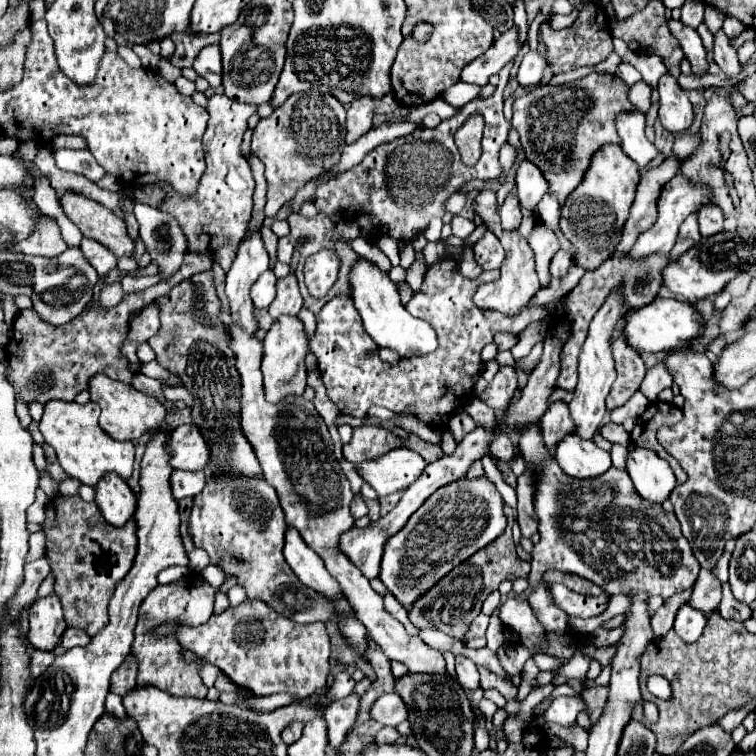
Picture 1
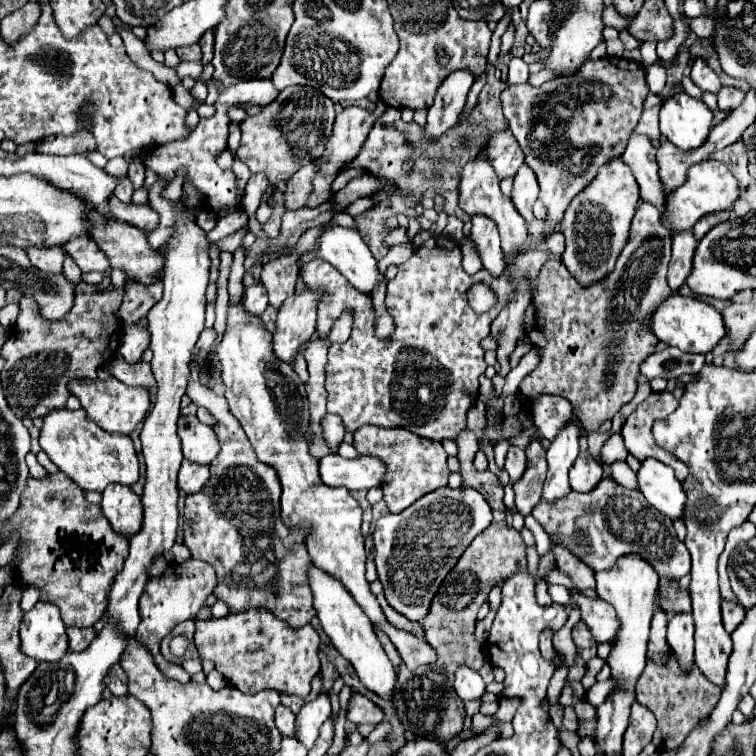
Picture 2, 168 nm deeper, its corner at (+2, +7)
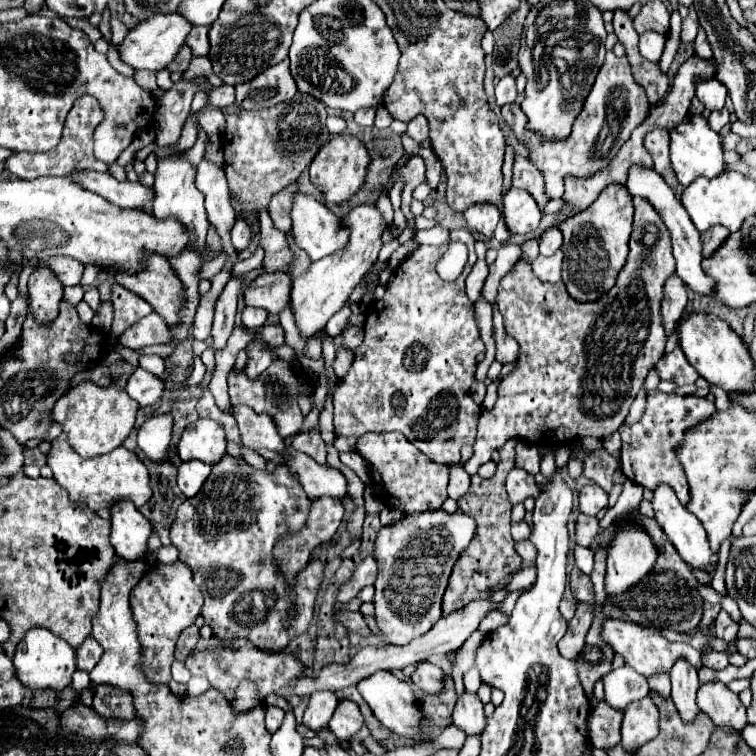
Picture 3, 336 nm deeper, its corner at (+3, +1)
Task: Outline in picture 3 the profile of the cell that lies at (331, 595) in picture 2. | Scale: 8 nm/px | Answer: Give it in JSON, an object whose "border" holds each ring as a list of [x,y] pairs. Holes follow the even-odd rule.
{"border":[[[380,670],[380,672],[374,672],[372,676],[360,680],[358,692],[368,702],[374,716],[382,722],[384,728],[388,728],[390,732],[404,736],[404,738],[418,738],[416,734],[422,724],[422,714],[420,714],[420,708],[416,708],[416,694],[408,686],[408,682],[396,678],[396,674],[392,674],[388,670]]]}

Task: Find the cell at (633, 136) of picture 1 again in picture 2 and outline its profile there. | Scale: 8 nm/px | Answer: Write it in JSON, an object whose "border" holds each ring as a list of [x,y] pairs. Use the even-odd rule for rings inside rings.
{"border":[[[631,134],[627,150],[623,152],[621,158],[631,168],[631,174],[635,176],[635,180],[641,188],[641,200],[653,204],[661,214],[665,214],[667,192],[659,178],[655,148],[651,146],[649,138]]]}

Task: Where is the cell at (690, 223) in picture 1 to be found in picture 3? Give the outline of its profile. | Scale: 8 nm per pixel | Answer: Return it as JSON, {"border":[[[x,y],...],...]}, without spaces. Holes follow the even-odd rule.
{"border":[[[672,274],[672,276],[666,280],[664,298],[662,298],[662,320],[664,320],[664,328],[666,328],[666,334],[668,334],[668,336],[674,332],[676,322],[682,318],[686,300],[688,300],[688,298],[686,298],[684,282],[680,280],[680,276]]]}

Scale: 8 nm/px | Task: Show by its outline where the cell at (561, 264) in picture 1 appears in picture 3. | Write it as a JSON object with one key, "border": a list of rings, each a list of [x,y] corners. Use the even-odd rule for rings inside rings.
{"border":[[[550,226],[540,238],[540,254],[552,256],[552,254],[556,254],[556,250],[560,250],[560,246],[562,246],[562,232],[558,228]]]}

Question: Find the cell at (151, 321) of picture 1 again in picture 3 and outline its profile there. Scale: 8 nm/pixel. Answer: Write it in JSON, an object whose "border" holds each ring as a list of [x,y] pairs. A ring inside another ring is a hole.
{"border":[[[136,366],[134,374],[126,382],[126,392],[140,406],[150,406],[162,396],[164,386],[158,382],[158,378],[154,374],[144,370],[142,366]]]}

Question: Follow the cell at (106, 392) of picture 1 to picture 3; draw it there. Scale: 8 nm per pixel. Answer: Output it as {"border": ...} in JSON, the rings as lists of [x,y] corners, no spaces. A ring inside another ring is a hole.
{"border":[[[86,380],[70,388],[64,396],[60,396],[60,400],[52,410],[52,418],[64,426],[64,432],[68,432],[72,448],[80,456],[90,458],[118,448],[132,432],[138,410],[140,406],[114,382],[108,388],[100,388],[94,382]]]}

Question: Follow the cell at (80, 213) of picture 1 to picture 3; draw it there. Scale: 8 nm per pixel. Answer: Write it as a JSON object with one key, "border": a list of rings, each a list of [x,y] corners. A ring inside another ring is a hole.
{"border":[[[152,256],[144,272],[128,276],[128,272],[116,272],[114,280],[126,290],[142,296],[170,326],[178,322],[178,308],[182,302],[182,284],[172,272],[164,256]]]}

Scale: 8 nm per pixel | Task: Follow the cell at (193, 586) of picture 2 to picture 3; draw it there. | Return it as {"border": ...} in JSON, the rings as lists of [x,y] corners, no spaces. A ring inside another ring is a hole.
{"border":[[[184,562],[150,566],[132,590],[130,606],[138,624],[138,640],[142,644],[146,676],[156,684],[168,684],[172,680],[170,666],[174,662],[174,644],[180,632],[194,624],[202,608],[202,592],[194,584],[192,570]]]}

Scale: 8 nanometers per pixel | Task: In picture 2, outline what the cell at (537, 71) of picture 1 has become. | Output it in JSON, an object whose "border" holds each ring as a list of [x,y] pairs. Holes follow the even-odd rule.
{"border":[[[511,58],[511,62],[509,62],[509,74],[507,74],[507,86],[523,84],[523,82],[527,82],[527,76],[529,76],[527,64],[521,58]]]}

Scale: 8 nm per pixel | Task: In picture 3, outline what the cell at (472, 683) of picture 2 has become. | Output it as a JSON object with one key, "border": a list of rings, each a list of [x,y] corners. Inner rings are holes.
{"border":[[[464,690],[456,702],[452,718],[454,718],[454,724],[460,726],[466,734],[482,732],[486,724],[486,716],[484,716],[484,704],[480,702],[478,694]]]}

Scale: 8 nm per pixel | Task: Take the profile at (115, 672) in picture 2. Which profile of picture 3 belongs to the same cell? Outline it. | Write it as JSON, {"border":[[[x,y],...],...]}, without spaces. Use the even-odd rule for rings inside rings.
{"border":[[[108,684],[96,686],[96,696],[92,708],[104,718],[122,718],[128,720],[134,716],[134,704],[130,692],[112,688]]]}

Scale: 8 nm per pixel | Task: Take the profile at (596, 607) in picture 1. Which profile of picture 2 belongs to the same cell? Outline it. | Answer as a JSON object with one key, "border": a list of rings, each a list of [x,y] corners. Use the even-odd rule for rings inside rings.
{"border":[[[571,594],[571,598],[575,600],[575,604],[581,610],[581,620],[587,624],[587,628],[591,630],[593,638],[603,644],[609,642],[613,644],[617,638],[617,632],[621,628],[621,622],[613,610],[613,606],[609,606],[609,602],[603,602],[601,598],[587,598],[583,594]]]}

